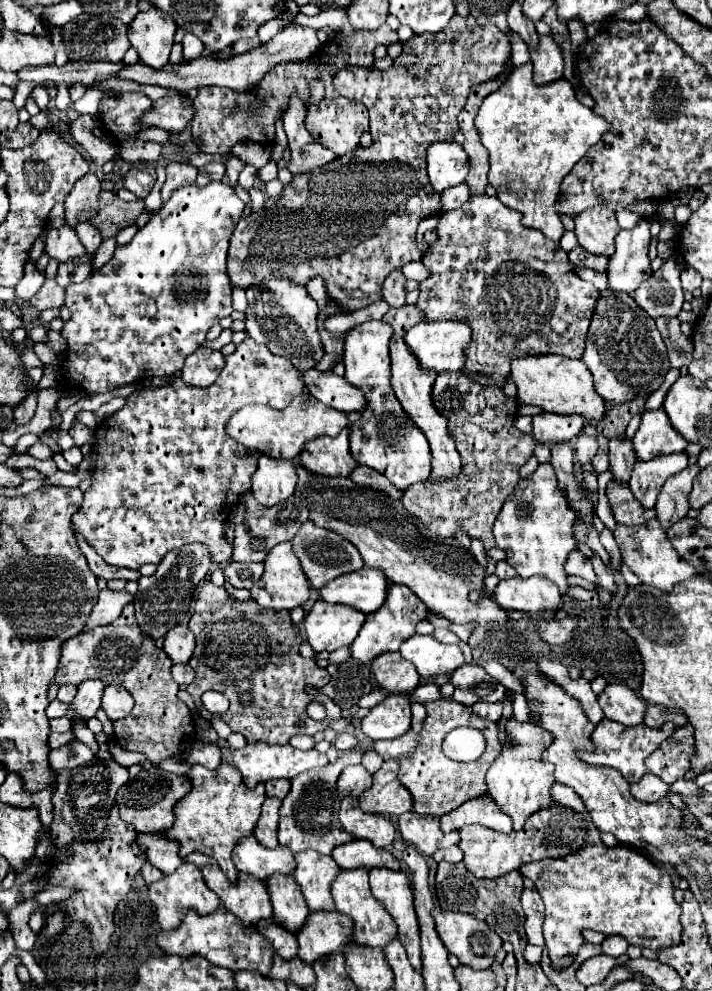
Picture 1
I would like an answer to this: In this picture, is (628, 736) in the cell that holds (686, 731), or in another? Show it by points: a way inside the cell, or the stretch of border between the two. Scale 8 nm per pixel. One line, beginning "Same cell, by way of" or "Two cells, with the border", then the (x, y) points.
Two cells, with the border (649, 772), (646, 767), (646, 759), (658, 747), (661, 747), (661, 744), (666, 739), (669, 739), (677, 728)

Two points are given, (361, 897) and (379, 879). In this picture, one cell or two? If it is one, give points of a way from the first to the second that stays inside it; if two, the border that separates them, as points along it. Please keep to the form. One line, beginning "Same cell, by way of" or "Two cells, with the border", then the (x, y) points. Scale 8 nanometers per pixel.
Two cells, with the border (369, 870), (369, 884), (372, 895), (384, 905), (397, 923), (397, 938)

